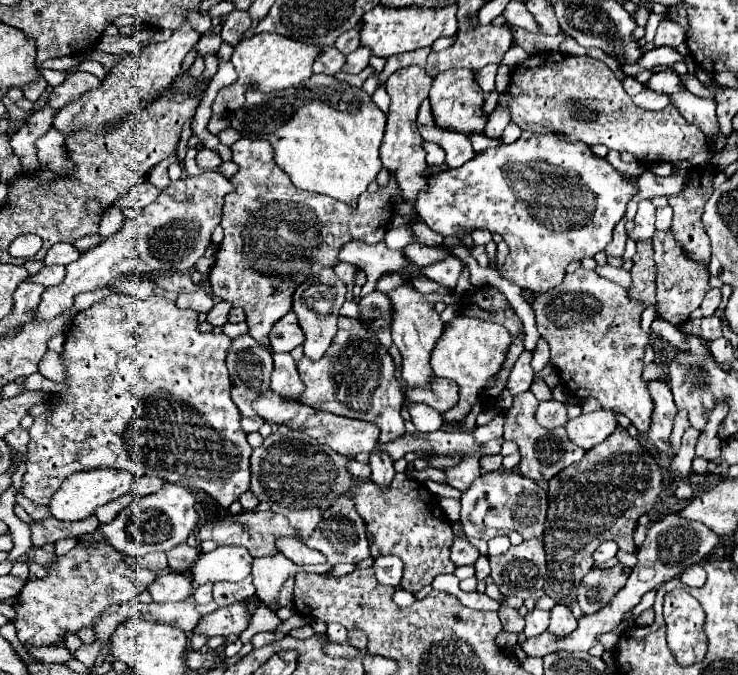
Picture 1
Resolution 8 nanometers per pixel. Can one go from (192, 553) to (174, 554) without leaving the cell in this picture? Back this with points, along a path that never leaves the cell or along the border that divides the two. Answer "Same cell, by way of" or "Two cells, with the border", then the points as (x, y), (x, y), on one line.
Same cell, by way of (183, 551)

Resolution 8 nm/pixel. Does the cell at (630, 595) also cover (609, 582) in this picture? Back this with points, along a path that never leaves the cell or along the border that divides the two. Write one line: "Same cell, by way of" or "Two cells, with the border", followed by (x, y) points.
Two cells, with the border (584, 615), (597, 613), (604, 609), (606, 605), (609, 605), (610, 601), (616, 596), (616, 593), (619, 593), (624, 588), (632, 568)

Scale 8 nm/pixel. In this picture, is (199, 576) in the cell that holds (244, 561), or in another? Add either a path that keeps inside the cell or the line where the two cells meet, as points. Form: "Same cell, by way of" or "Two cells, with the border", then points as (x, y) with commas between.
Same cell, by way of (222, 570)

